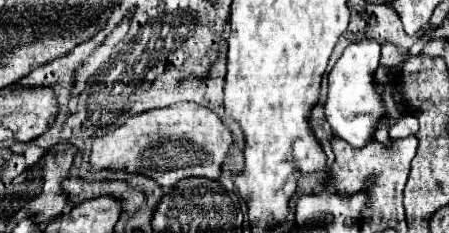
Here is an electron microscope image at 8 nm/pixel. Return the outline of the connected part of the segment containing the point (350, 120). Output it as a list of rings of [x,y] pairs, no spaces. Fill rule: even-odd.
[[[360,39],[350,43],[342,57],[336,61],[328,75],[328,97],[324,103],[324,117],[332,131],[348,141],[352,147],[364,147],[374,135],[378,119],[388,119],[394,125],[404,115],[404,105],[400,103],[400,85],[386,85],[384,95],[376,93],[374,72],[379,65],[381,46],[375,40]]]

